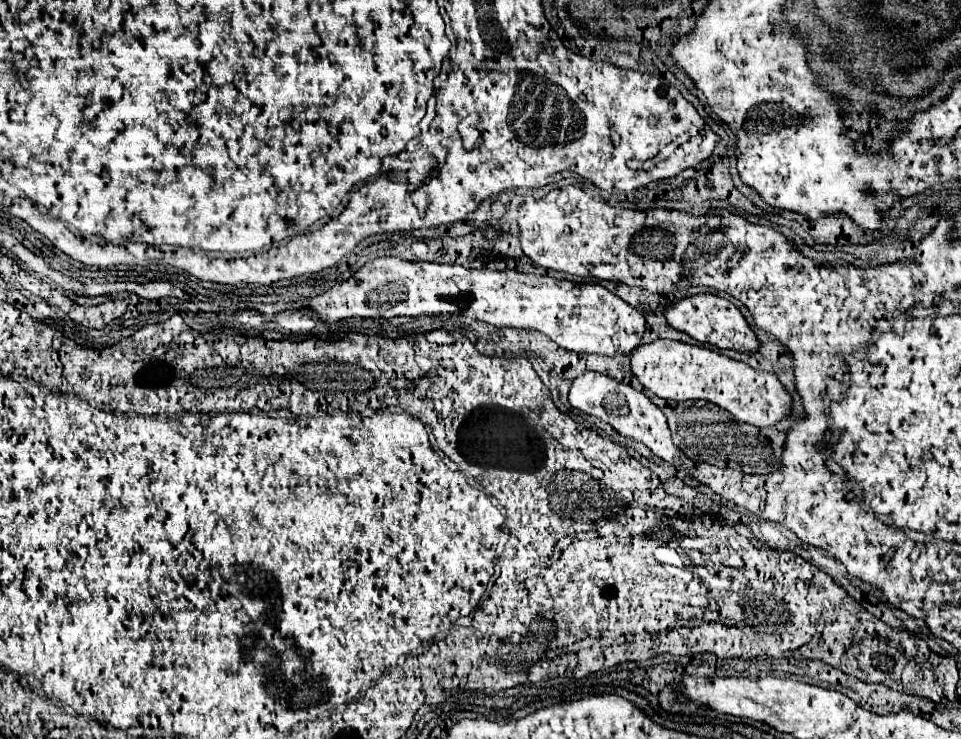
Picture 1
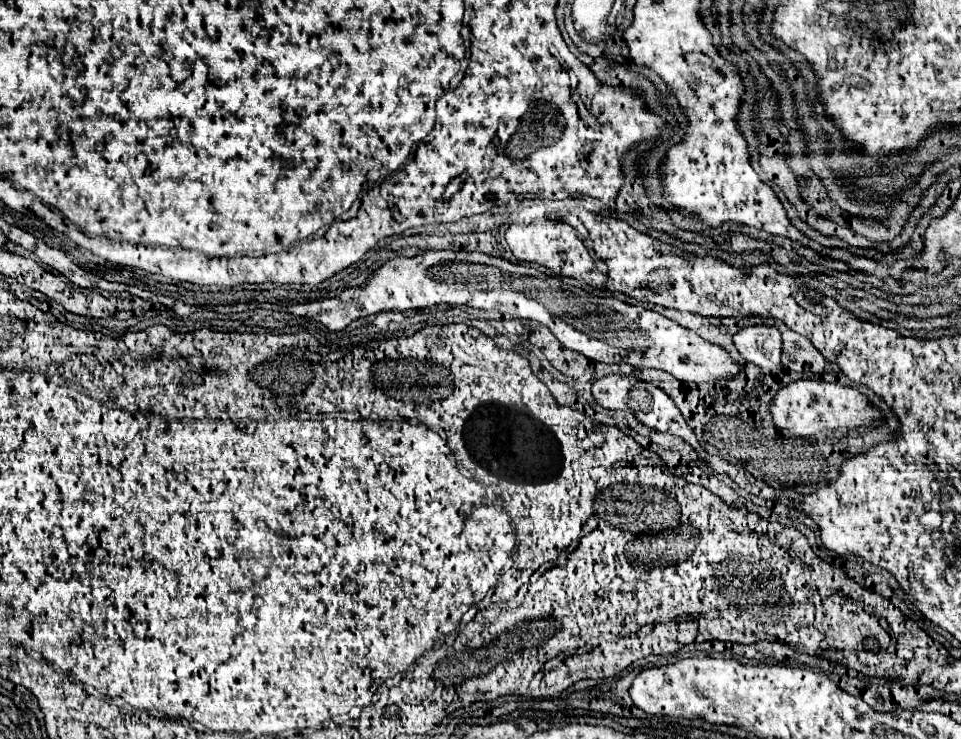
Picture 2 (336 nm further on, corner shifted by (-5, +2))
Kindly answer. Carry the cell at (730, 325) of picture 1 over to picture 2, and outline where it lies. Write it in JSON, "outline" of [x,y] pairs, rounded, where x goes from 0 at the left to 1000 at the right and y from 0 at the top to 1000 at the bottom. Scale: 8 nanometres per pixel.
{"outline":[[[781,441],[771,444],[763,455],[763,463],[771,482],[796,501],[806,501],[813,487],[813,452],[802,441]]]}

